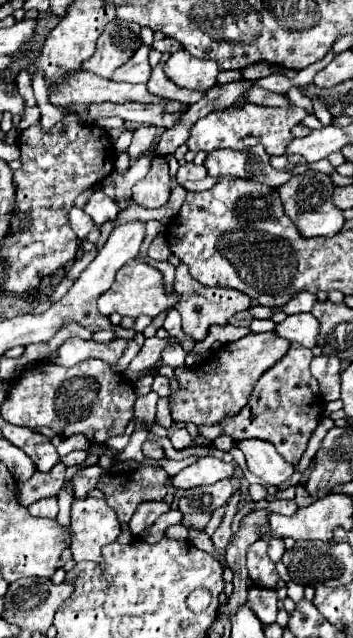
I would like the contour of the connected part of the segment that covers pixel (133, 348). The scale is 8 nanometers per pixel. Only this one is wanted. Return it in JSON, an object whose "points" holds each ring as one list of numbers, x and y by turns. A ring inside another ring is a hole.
{"points":[[133,339,129,340,128,346,118,364,116,364,116,366,111,366,110,368,112,368,114,372,122,373,138,354,140,348,141,347]]}

